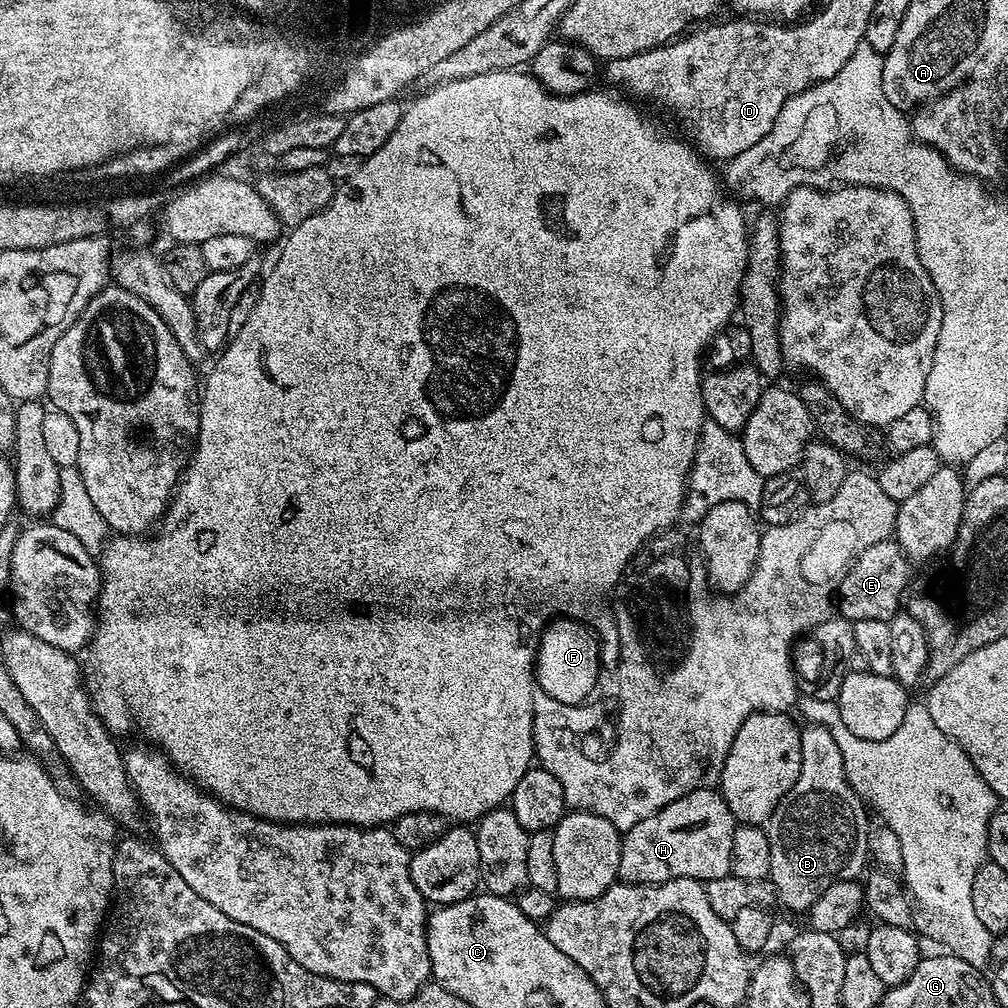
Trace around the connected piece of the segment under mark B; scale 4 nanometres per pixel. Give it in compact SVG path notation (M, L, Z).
M809 723L801 729L800 745L802 746L802 765L799 767L798 778L795 780L794 786L787 791L782 800L775 807L774 814L768 820L766 831L768 833L768 845L770 846L770 876L773 889L776 891L777 901L779 900L788 908L803 913L808 907L822 896L823 891L828 890L835 882L844 880L857 879L864 871L865 864L868 863L868 826L870 817L867 816L867 807L863 799L853 790L852 784L849 783L845 774L845 763L842 762L842 752L838 748L838 744L834 740L831 732L823 723Z

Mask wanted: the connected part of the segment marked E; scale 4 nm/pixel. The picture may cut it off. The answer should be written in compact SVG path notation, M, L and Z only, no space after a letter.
M889 538L882 542L874 542L874 546L866 546L866 550L862 550L862 554L858 554L858 558L852 560L852 565L840 579L839 615L853 622L866 618L891 621L892 617L901 611L910 588L908 567L910 561L895 539Z

